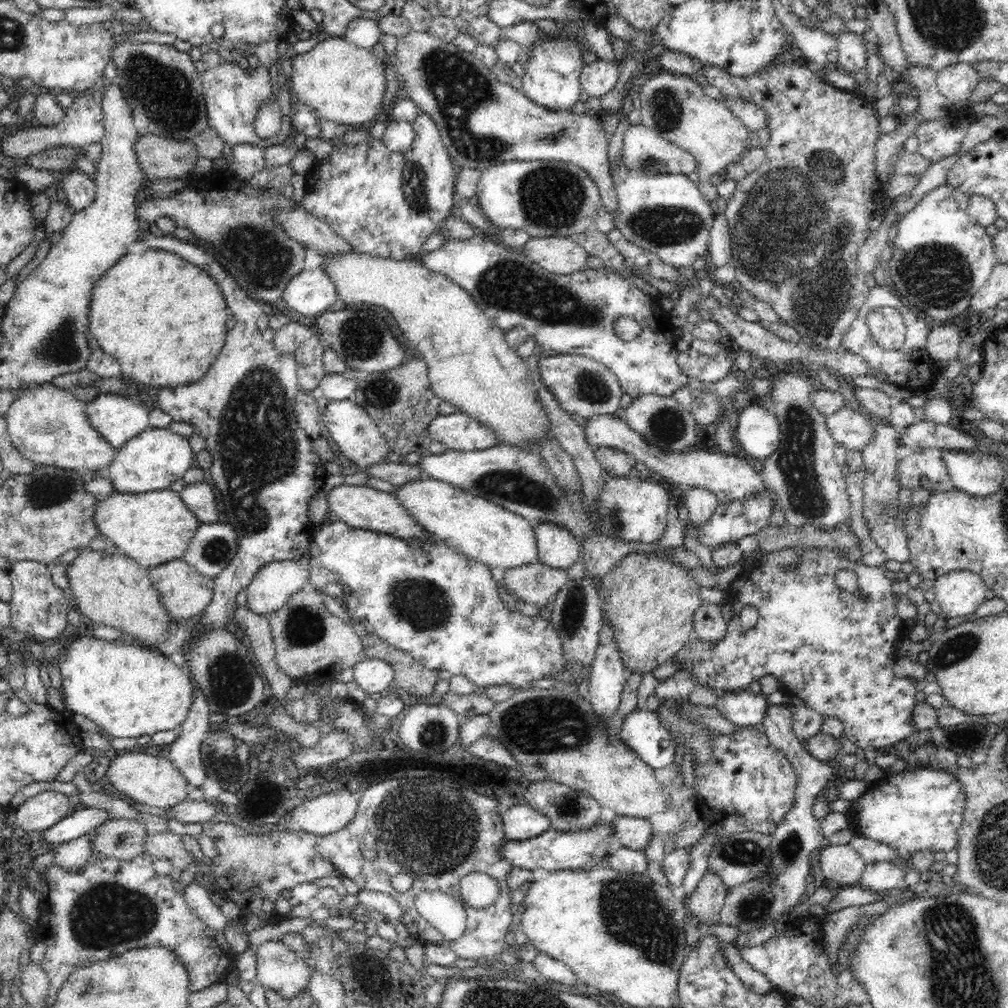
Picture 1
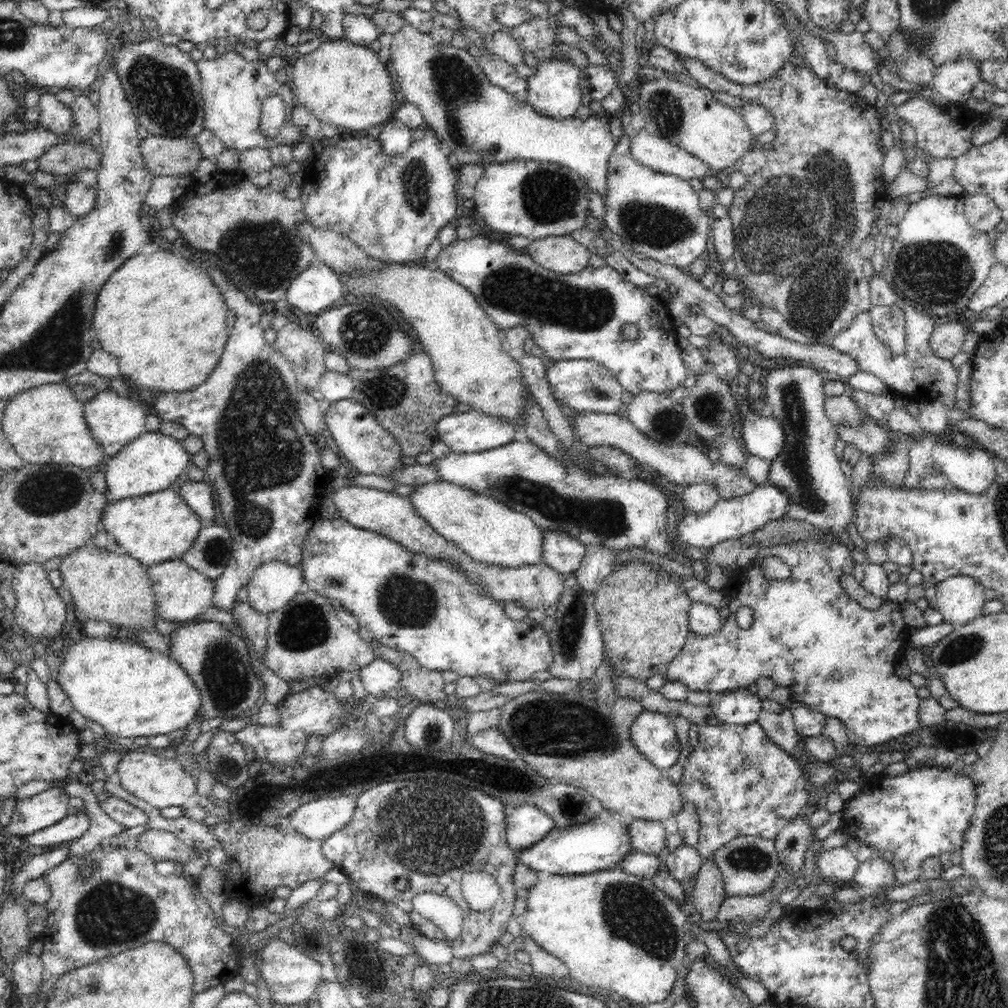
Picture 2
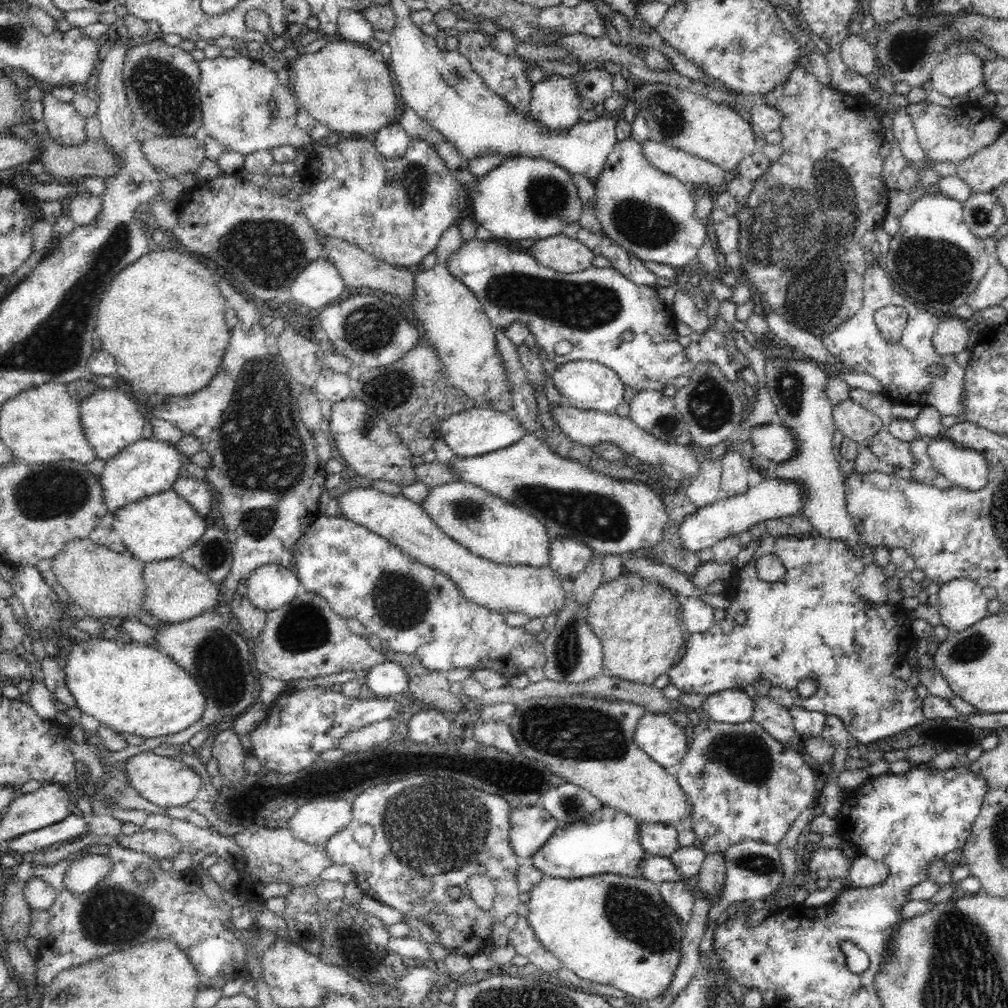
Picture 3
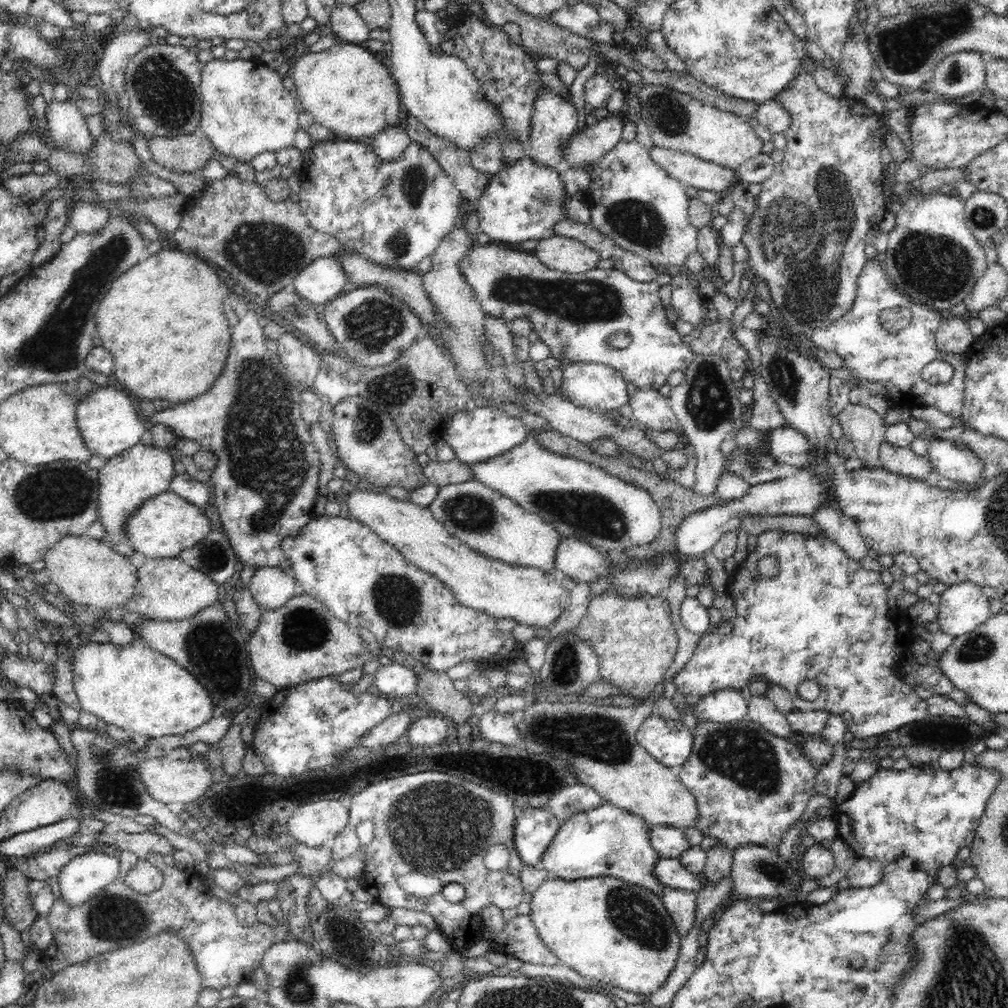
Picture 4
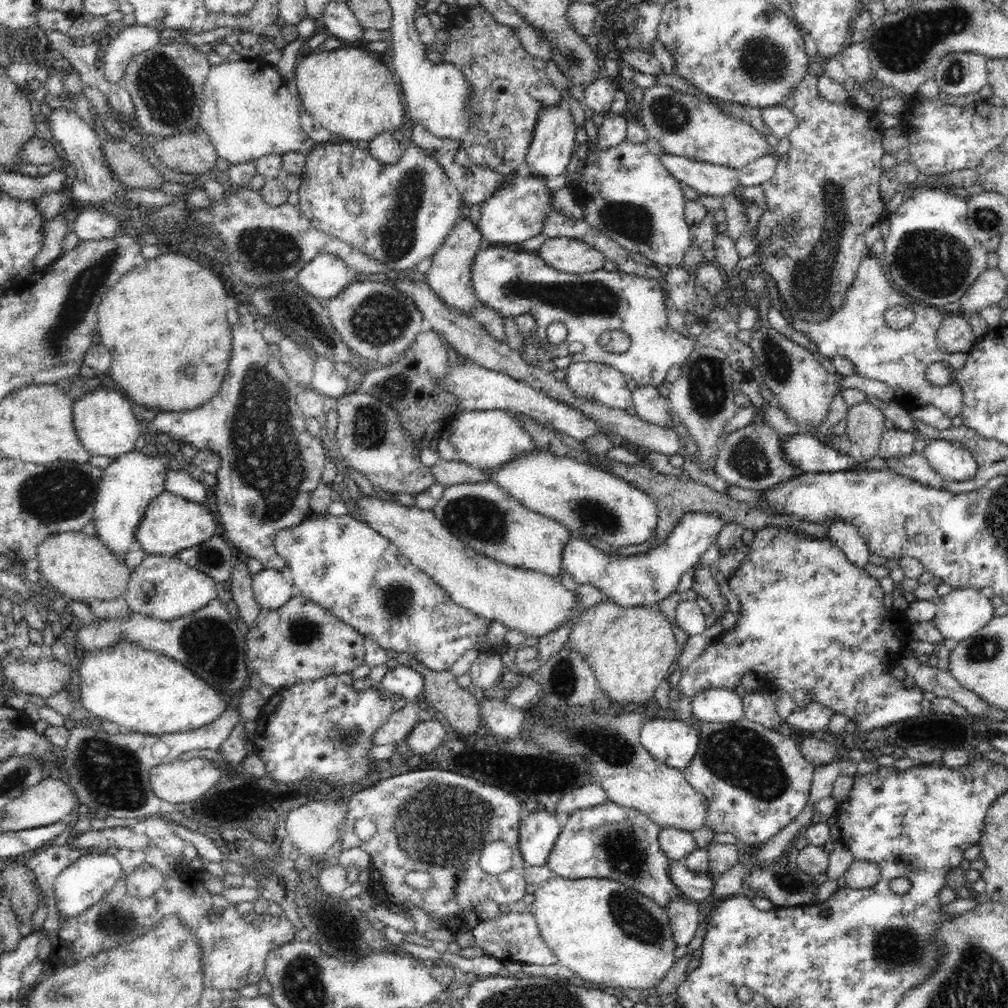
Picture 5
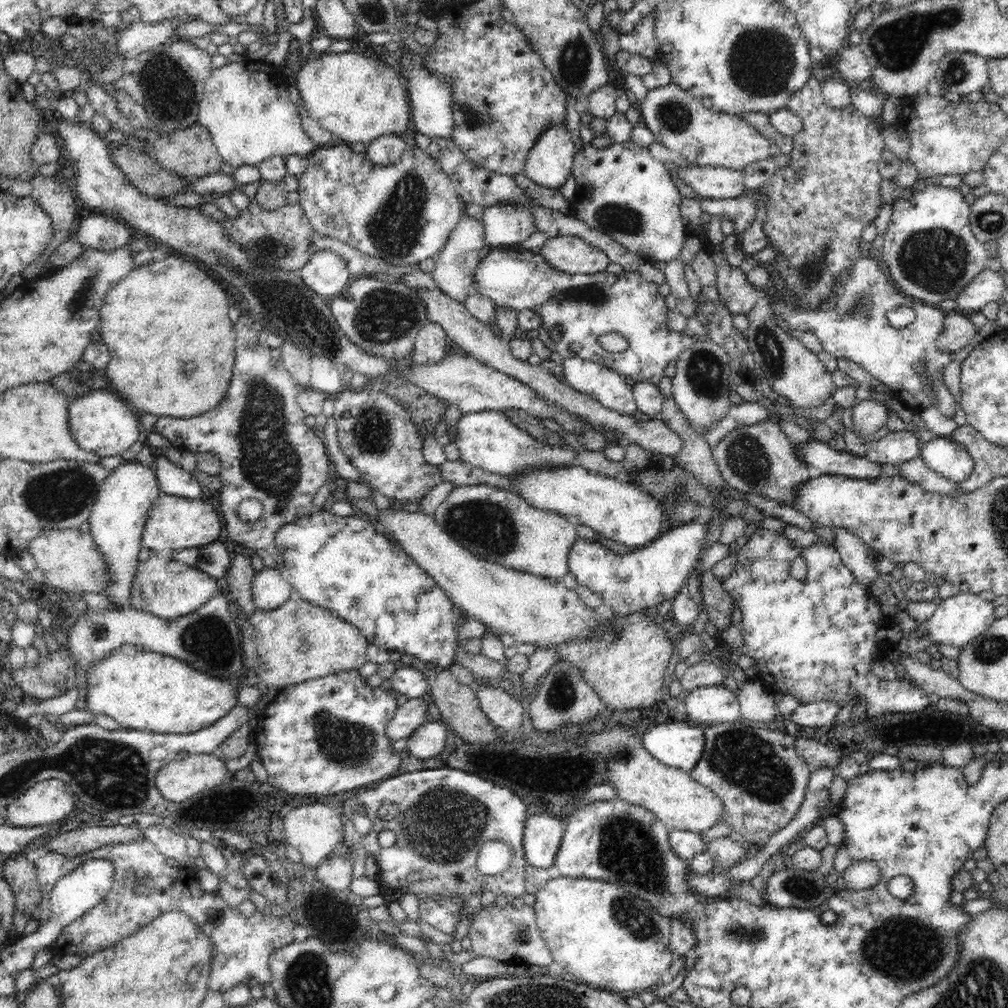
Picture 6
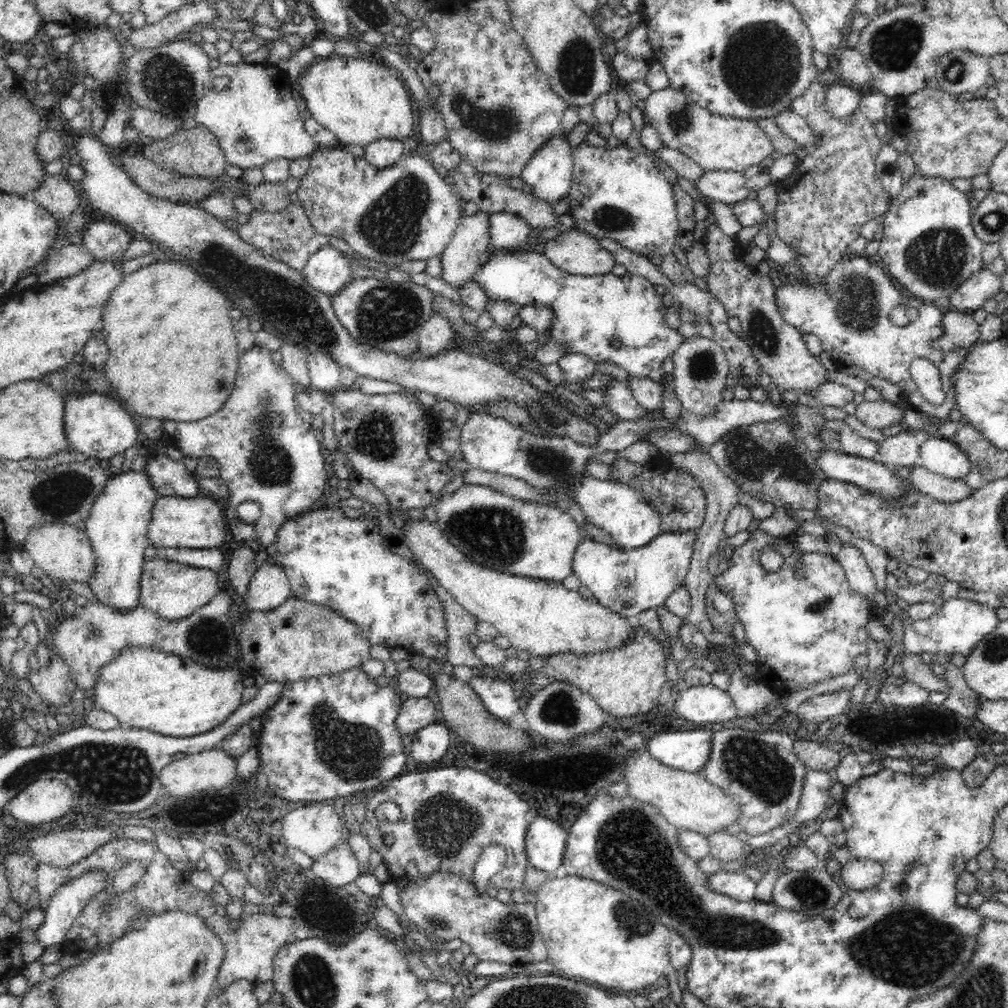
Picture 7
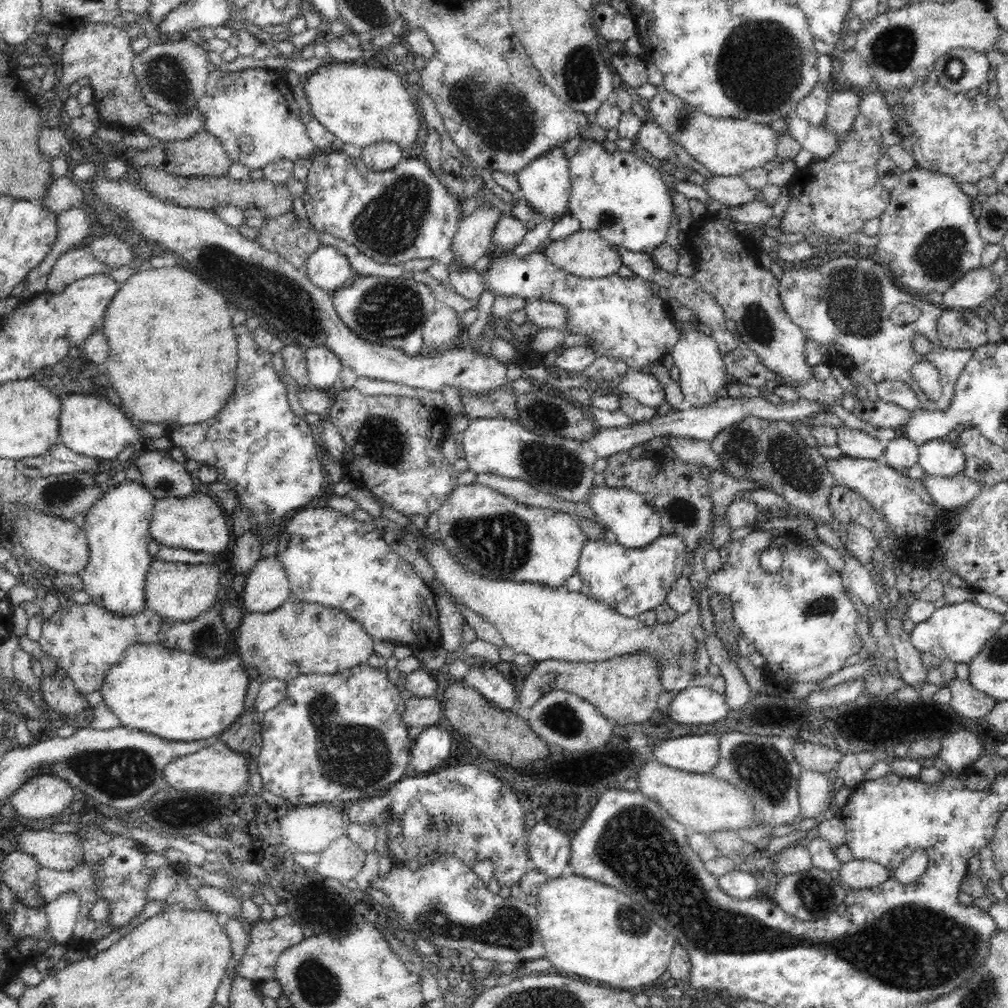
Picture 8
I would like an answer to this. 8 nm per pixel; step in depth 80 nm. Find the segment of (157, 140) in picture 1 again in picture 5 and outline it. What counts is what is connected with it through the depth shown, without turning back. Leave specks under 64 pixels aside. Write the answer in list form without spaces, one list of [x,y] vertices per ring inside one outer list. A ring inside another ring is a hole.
[[[200,126],[188,133],[160,137],[154,152],[164,167],[182,174],[211,174],[216,167],[218,154]]]

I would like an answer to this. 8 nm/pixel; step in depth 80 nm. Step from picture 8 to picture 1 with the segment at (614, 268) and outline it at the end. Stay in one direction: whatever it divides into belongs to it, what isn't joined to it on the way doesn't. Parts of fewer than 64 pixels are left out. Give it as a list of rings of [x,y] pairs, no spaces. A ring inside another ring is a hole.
[[[573,237],[531,238],[519,249],[552,274],[568,275],[584,268],[588,253]]]

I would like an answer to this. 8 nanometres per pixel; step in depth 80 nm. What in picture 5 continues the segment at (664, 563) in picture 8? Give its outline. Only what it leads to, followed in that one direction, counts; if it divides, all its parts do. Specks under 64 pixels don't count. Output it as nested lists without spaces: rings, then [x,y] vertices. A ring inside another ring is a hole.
[[[686,513],[664,542],[646,554],[636,556],[607,555],[586,538],[572,536],[562,551],[563,573],[574,577],[579,585],[590,584],[602,591],[606,600],[621,608],[652,606],[676,591],[681,576],[692,569],[700,556],[717,541],[720,530],[725,526],[724,519],[716,513]]]

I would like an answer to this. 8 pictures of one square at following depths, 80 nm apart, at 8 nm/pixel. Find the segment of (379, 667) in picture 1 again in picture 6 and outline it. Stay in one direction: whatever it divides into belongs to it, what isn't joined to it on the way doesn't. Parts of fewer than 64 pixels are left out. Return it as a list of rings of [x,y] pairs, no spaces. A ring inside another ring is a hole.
[[[406,665],[396,669],[385,686],[390,687],[394,694],[404,694],[408,699],[427,697],[429,688],[422,672]]]

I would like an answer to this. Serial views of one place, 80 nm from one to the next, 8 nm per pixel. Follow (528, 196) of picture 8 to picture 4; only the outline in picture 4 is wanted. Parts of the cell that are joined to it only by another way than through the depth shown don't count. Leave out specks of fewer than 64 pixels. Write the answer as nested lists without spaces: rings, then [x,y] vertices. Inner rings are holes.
[[[542,90],[536,98],[532,112],[531,144],[528,145],[526,156],[541,166],[556,168],[564,161],[564,144],[568,138],[572,138],[577,130],[577,110],[571,102],[571,98],[565,99],[562,94],[556,94],[552,90]]]

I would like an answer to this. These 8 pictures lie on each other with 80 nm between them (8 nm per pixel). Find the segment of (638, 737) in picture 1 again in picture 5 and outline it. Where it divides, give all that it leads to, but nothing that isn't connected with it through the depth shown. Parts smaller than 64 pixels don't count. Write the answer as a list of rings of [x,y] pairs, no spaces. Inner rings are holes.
[[[653,712],[642,725],[639,741],[658,762],[683,771],[695,757],[699,729]]]

